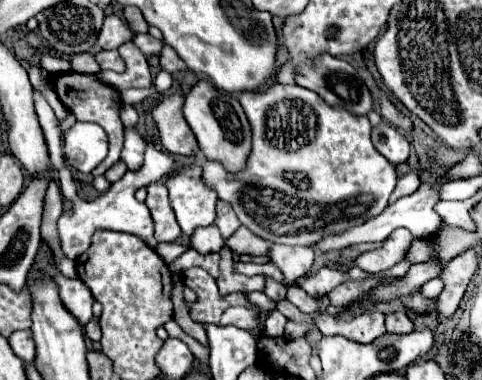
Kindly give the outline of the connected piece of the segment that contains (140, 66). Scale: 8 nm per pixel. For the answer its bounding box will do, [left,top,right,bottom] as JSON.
[100,41,152,89]

